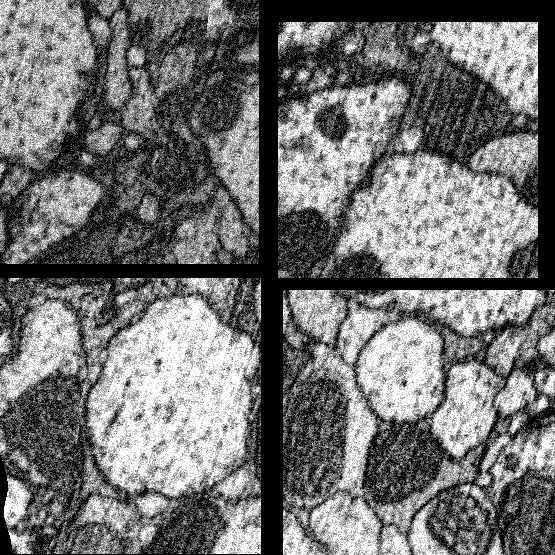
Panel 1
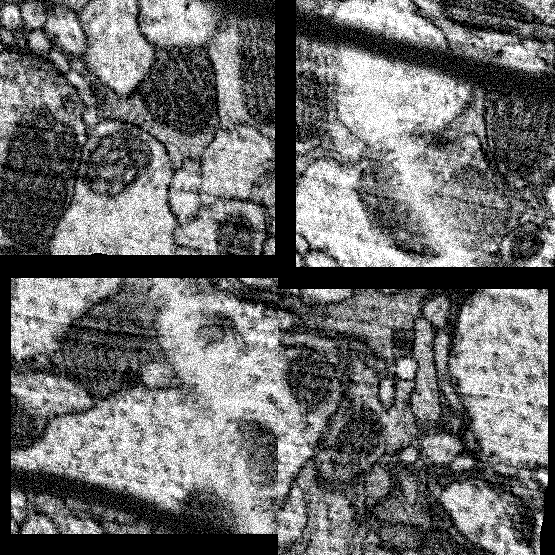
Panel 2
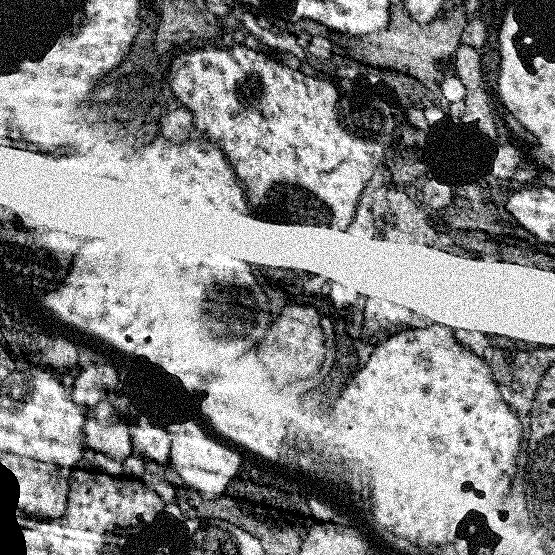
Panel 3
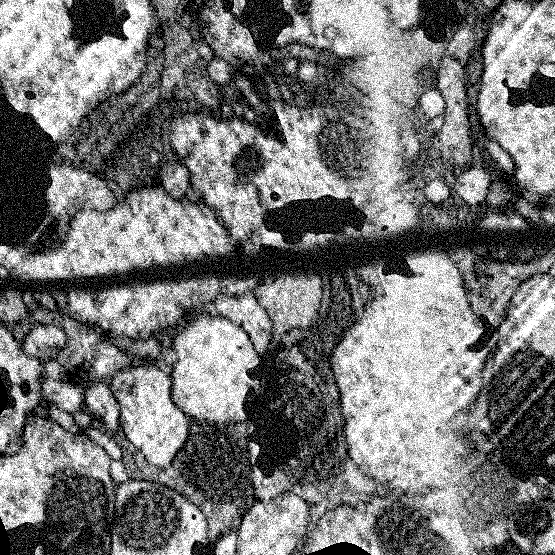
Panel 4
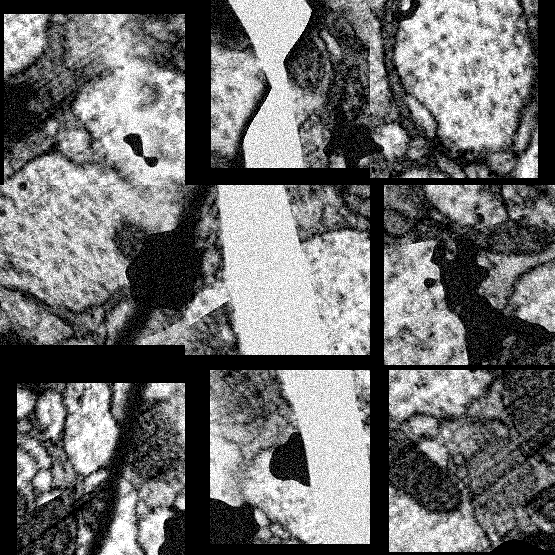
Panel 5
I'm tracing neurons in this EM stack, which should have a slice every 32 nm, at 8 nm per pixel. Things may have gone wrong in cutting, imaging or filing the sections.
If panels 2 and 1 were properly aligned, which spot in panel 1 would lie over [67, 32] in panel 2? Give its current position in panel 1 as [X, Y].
[511, 396]

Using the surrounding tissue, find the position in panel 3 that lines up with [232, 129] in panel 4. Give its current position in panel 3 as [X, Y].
[234, 56]

